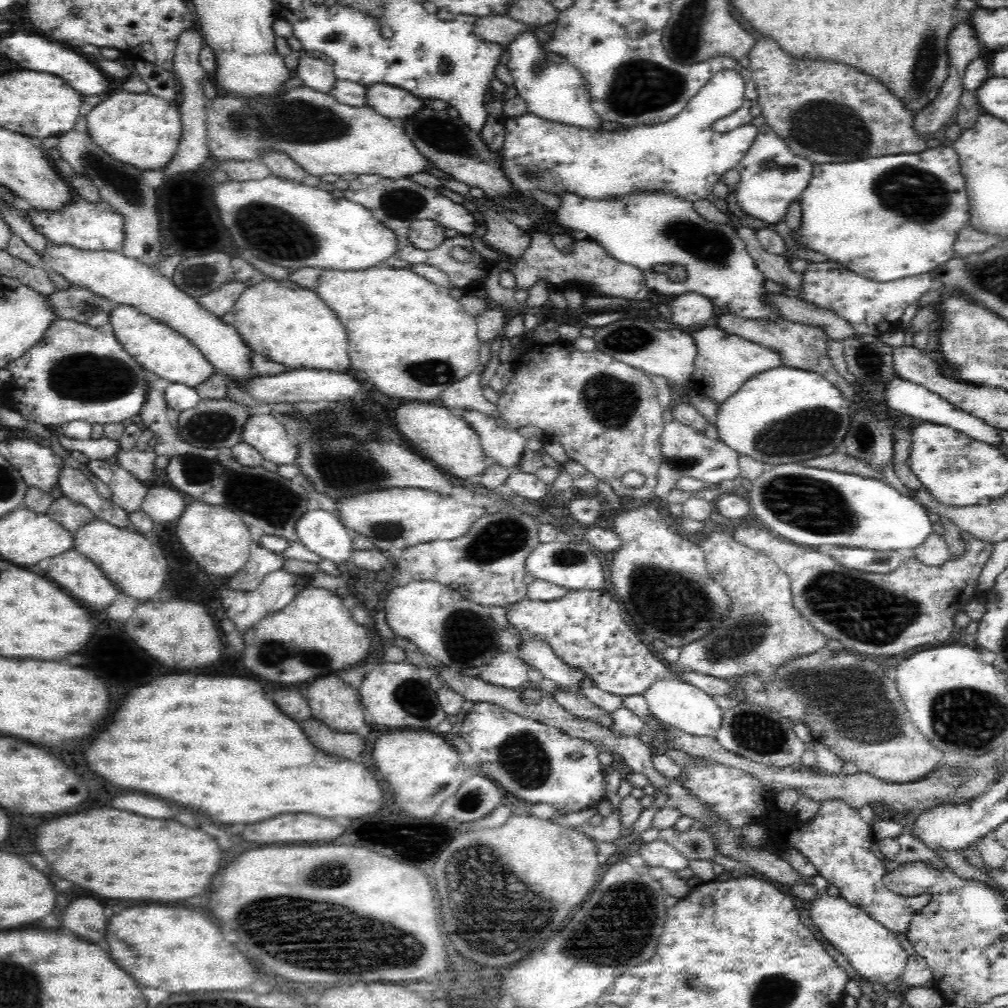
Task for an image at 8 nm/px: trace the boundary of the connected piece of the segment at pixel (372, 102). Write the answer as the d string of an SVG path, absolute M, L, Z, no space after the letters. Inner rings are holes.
M388 84L366 86L366 99L368 99L366 106L397 122L416 116L425 106L422 99L410 94L407 90Z

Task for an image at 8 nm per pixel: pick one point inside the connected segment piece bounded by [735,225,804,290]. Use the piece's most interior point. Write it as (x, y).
(773, 267)

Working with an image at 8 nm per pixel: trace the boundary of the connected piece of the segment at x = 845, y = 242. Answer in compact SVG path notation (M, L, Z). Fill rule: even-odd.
M942 143L939 147L927 148L918 154L894 154L878 156L874 160L862 160L862 162L852 162L852 164L818 164L814 166L814 172L809 180L806 191L801 194L799 200L802 207L802 225L798 231L793 233L798 246L826 255L831 261L838 262L851 272L869 277L870 280L890 282L899 278L906 278L917 274L932 273L952 258L955 258L953 250L954 240L958 237L960 230L965 225L969 225L970 208L968 193L964 177L960 170L960 163L956 151Z

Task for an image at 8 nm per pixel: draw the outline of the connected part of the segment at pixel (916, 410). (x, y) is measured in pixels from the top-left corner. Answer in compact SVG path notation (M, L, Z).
M894 373L890 376L889 380L886 380L886 384L882 384L882 391L883 396L885 396L884 403L886 406L892 408L892 410L896 410L896 412L900 412L900 414L904 414L904 416L920 418L924 423L949 426L978 442L984 442L991 444L993 447L1003 449L1002 436L1000 436L999 429L984 423L978 417L970 415L969 412L956 407L956 405L950 404L950 401L946 401L944 397L941 397L938 393L934 393L934 391L930 391L924 385L902 379L901 376Z

